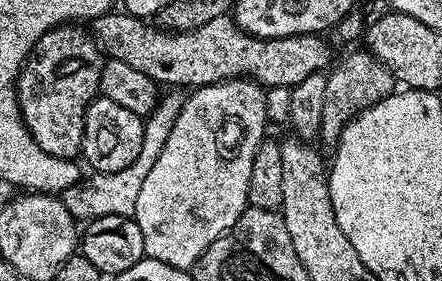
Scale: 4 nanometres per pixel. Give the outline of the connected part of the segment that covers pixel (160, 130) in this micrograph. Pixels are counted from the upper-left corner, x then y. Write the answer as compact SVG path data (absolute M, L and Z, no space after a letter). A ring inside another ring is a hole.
M170 89L158 99L158 104L153 109L152 114L146 117L143 134L142 149L135 158L135 162L124 167L123 170L105 173L92 173L90 180L79 180L75 186L68 187L62 192L61 199L67 210L72 214L73 219L78 222L88 222L99 217L109 216L132 216L135 210L136 199L139 198L140 187L143 186L144 179L147 178L148 171L155 166L155 161L159 158L160 151L167 144L168 135L175 126L175 121L182 108L177 108L178 89Z

